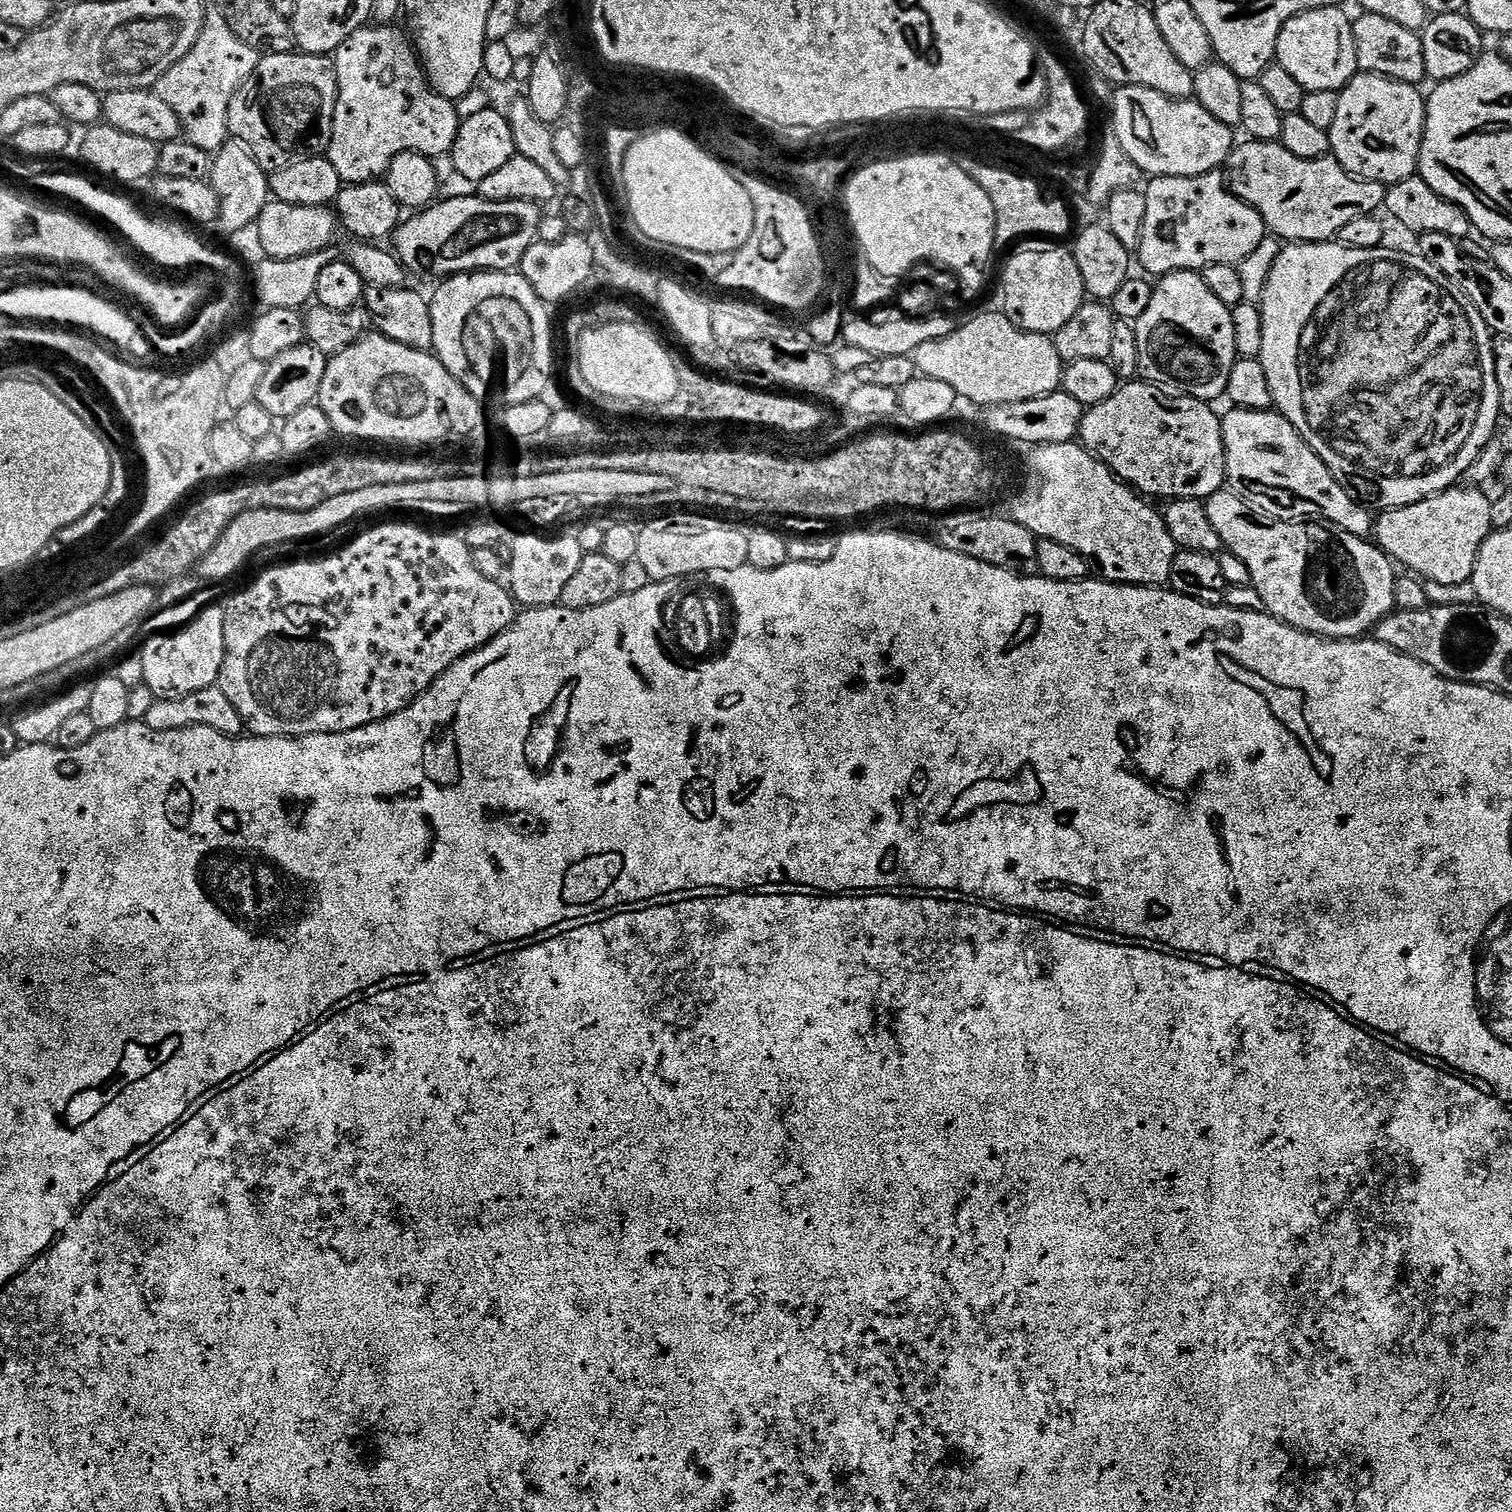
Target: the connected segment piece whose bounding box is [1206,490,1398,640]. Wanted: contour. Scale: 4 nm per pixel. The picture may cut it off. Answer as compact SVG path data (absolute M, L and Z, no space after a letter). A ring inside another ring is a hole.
M1221 490L1214 493L1208 497L1206 503L1210 514L1210 523L1213 524L1214 530L1218 530L1221 545L1227 551L1233 552L1238 558L1242 558L1242 562L1246 562L1246 570L1250 570L1250 578L1252 579L1251 585L1258 590L1269 616L1275 616L1277 620L1283 620L1291 628L1301 628L1303 632L1313 632L1316 636L1326 636L1330 640L1355 640L1371 633L1382 617L1392 615L1396 608L1394 586L1396 585L1398 572L1383 548L1377 546L1371 539L1339 531L1323 522L1276 520L1272 516L1267 516L1265 512L1253 508L1252 505L1246 503L1242 497L1237 496L1231 490Z

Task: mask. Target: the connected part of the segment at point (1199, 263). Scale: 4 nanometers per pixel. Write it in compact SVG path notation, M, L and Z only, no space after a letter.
M1223 171L1207 172L1201 176L1154 176L1147 181L1143 194L1146 198L1146 222L1140 235L1138 264L1152 278L1169 276L1171 272L1195 272L1215 264L1239 266L1266 235L1258 210L1234 195Z

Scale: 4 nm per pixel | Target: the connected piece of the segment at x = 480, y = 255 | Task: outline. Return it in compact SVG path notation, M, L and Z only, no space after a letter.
M479 194L443 200L409 215L396 229L394 251L405 268L425 268L439 278L462 272L507 272L519 269L526 252L540 240L539 204L494 202Z

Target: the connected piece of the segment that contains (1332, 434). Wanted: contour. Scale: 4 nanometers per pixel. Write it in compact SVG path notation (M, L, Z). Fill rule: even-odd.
M1292 242L1287 246L1281 247L1278 254L1278 262L1274 262L1274 270L1270 270L1270 278L1264 291L1264 298L1260 301L1259 305L1260 313L1262 314L1262 350L1258 358L1266 370L1266 379L1270 381L1270 394L1272 395L1275 411L1279 412L1281 416L1286 417L1293 424L1301 438L1315 450L1320 461L1331 470L1336 481L1369 509L1387 510L1390 508L1405 508L1414 502L1422 502L1428 496L1437 496L1439 492L1444 492L1447 488L1453 487L1459 481L1456 479L1463 472L1473 471L1476 459L1482 454L1484 447L1497 435L1496 423L1501 423L1502 420L1500 399L1498 398L1498 378L1494 378L1494 354L1492 351L1486 350L1486 344L1484 348L1486 329L1482 314L1478 314L1478 306L1474 306L1474 302L1470 302L1470 298L1466 298L1466 294L1461 288L1454 286L1454 282L1450 282L1450 278L1446 278L1446 274L1442 274L1442 270L1430 266L1430 262L1426 262L1426 258L1398 254L1382 247L1371 248L1370 250L1354 250L1353 248L1342 246L1339 242L1321 242L1318 244L1297 244Z

